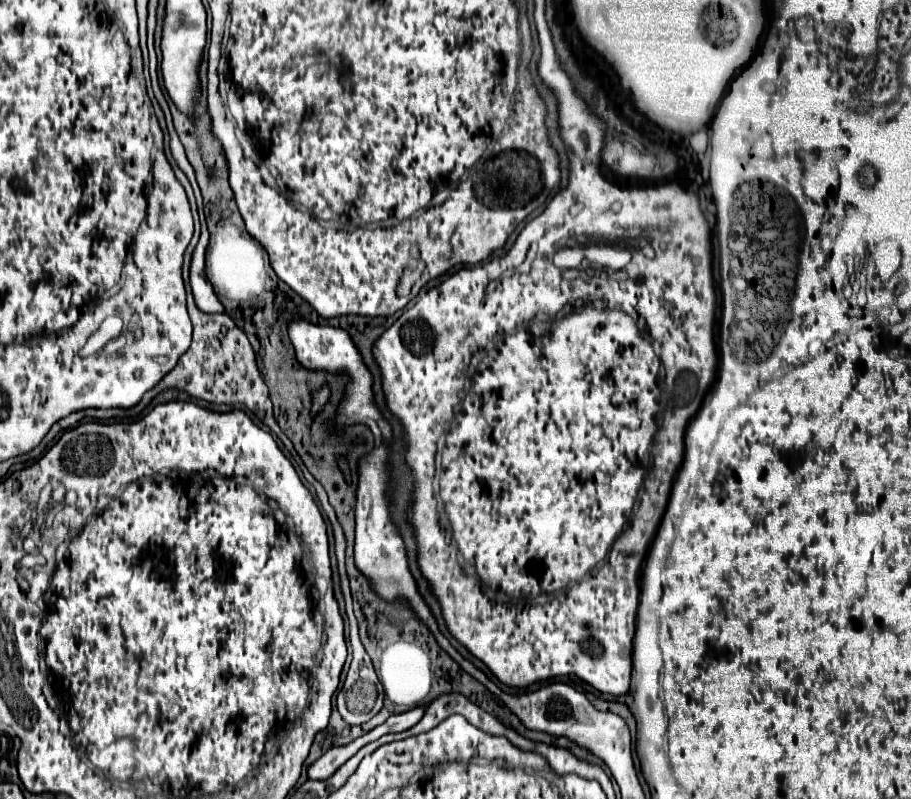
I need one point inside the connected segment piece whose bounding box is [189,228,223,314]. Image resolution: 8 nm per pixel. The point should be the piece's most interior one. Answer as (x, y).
(202, 290)

